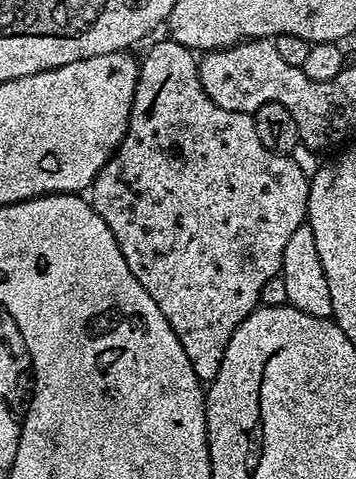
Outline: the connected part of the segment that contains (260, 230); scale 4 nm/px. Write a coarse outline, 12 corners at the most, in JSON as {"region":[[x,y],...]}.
{"region":[[191,49],[141,57],[88,199],[216,378],[310,182]]}

